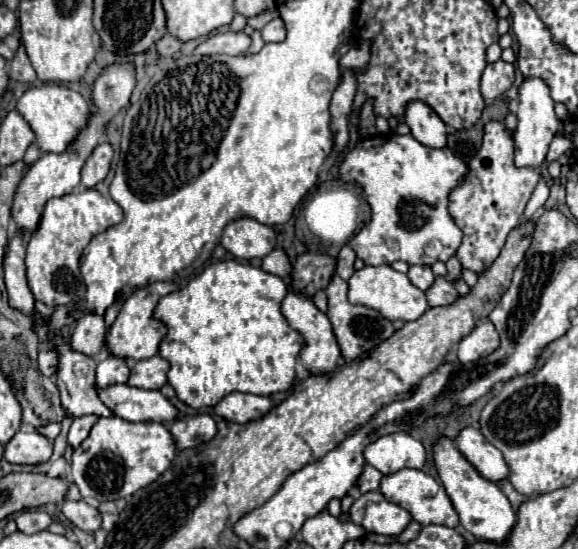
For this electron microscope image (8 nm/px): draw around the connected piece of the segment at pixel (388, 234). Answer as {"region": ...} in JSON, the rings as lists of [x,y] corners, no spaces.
{"region":[[[378,134],[360,140],[344,154],[340,178],[358,182],[372,208],[370,222],[348,242],[368,266],[382,266],[402,260],[406,264],[446,262],[456,254],[462,232],[448,212],[448,196],[468,174],[466,162],[456,158],[450,148],[428,148],[412,134]]]}

